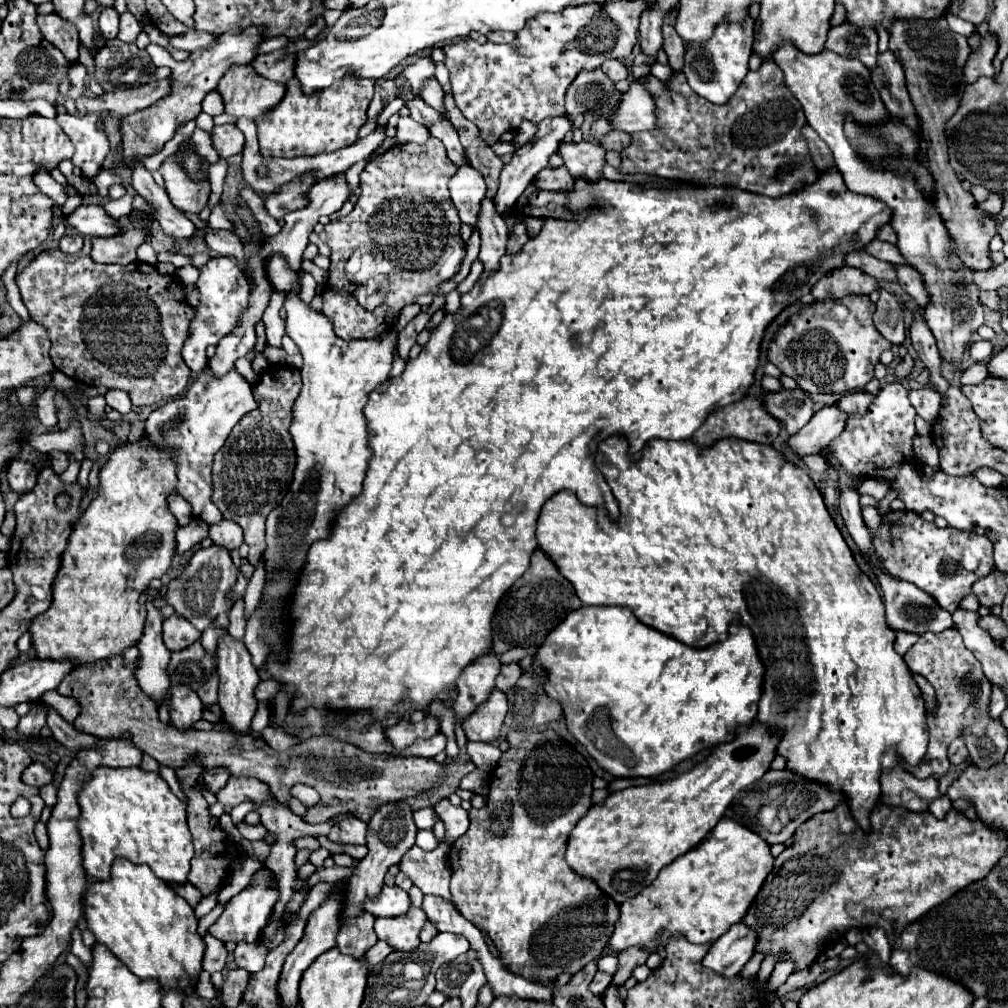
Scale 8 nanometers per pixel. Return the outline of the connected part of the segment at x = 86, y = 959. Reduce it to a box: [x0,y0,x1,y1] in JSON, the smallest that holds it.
[71,926,91,968]

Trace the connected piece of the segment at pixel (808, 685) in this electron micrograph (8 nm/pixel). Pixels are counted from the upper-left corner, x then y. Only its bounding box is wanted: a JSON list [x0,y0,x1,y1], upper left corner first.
[537,436,929,832]

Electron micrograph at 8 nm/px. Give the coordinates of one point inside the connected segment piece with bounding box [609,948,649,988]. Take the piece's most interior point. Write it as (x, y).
(628, 961)

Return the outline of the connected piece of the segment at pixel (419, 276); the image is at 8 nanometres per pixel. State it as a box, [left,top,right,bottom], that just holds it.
[319,136,465,340]

